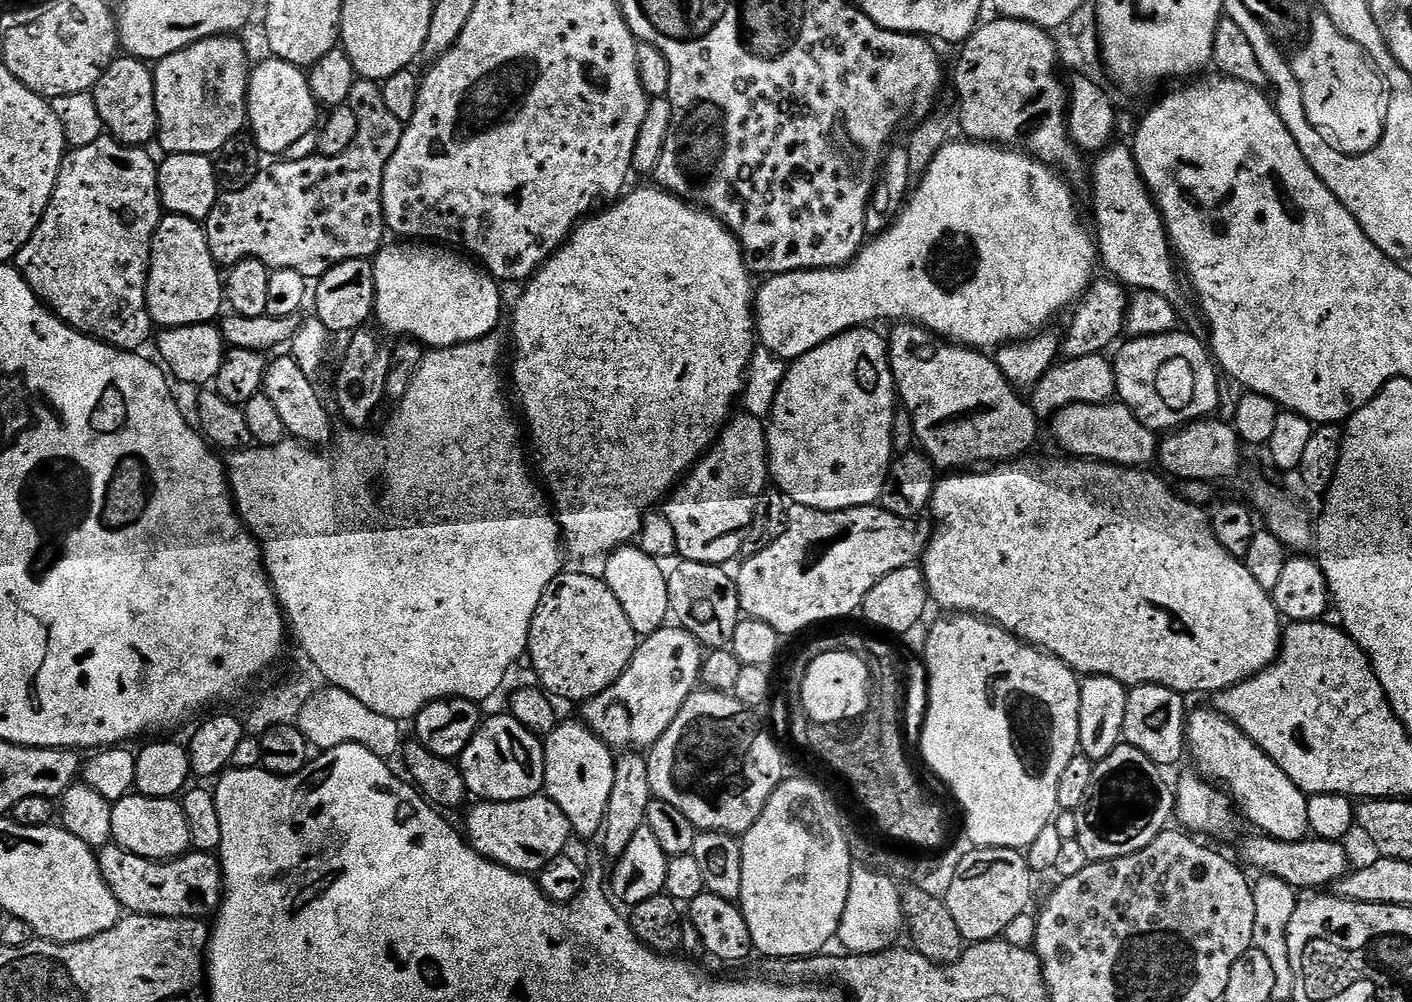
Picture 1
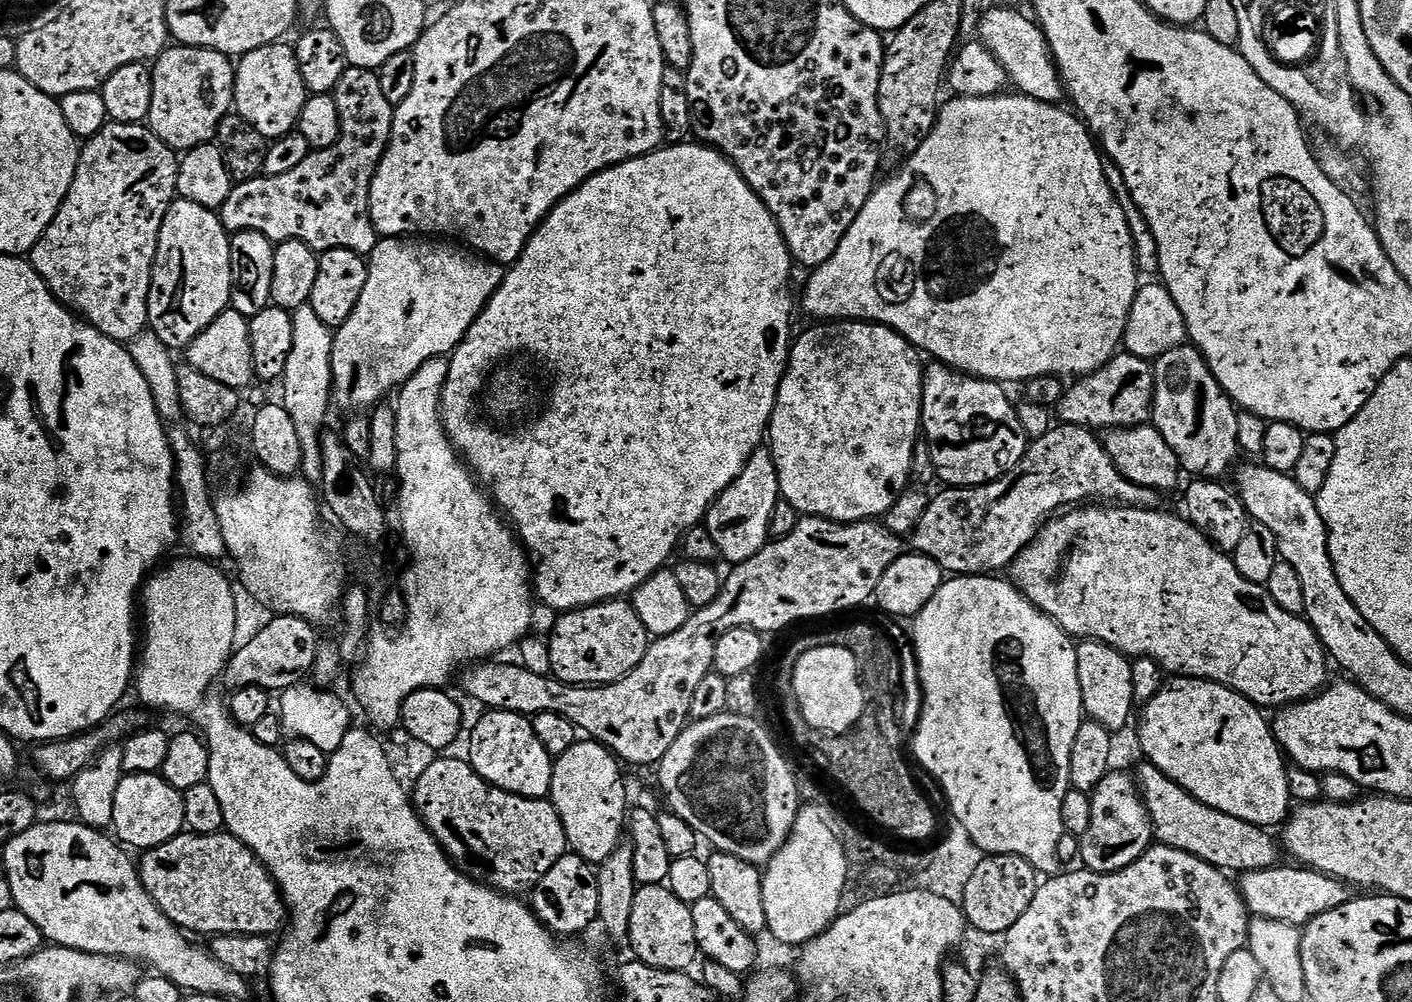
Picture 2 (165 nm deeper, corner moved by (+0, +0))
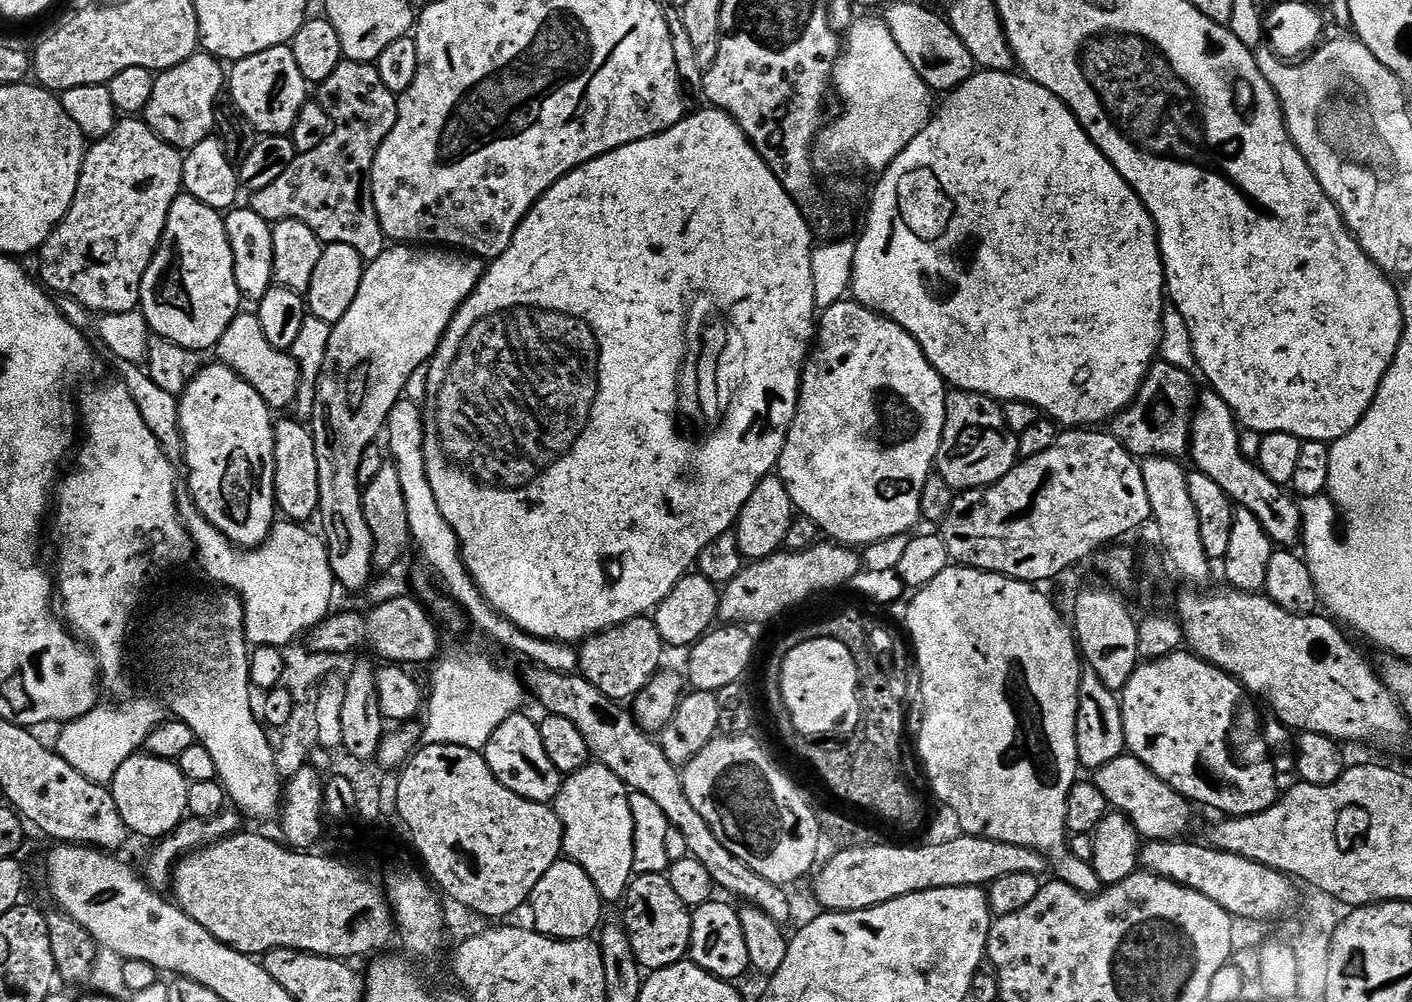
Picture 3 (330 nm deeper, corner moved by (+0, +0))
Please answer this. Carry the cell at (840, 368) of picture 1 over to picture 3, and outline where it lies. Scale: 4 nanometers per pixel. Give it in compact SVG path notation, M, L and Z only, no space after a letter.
M851 298L839 300L834 306L823 309L818 316L818 327L814 343L804 362L804 373L800 375L800 397L796 403L794 422L788 427L786 446L782 446L782 454L778 465L778 475L792 499L792 507L799 515L810 518L819 526L825 537L845 546L867 546L874 542L889 540L895 536L911 533L916 523L921 523L919 502L922 488L929 475L936 467L936 455L940 453L942 430L946 424L946 402L948 392L946 381L937 372L936 367L926 358L926 354L918 346L918 342L902 326L893 320L863 308Z

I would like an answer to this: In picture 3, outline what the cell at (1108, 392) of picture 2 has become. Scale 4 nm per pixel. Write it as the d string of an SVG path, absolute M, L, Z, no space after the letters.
M1157 359L1149 368L1135 400L1110 421L1110 431L1131 456L1170 456L1184 458L1190 452L1190 423L1198 391L1192 385L1192 372L1178 369L1168 362Z

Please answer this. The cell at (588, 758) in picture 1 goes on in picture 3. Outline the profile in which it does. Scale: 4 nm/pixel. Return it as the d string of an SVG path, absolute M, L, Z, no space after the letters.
M590 762L563 777L560 793L554 801L554 811L564 827L563 855L586 870L590 882L594 882L594 890L598 890L605 902L623 901L624 892L634 875L634 814L630 814L629 795L629 788L621 782L618 774L614 774L614 770L606 770L606 766Z

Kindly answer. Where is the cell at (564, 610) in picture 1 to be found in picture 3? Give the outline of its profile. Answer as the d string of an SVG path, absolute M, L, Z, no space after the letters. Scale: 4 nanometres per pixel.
M647 615L636 616L616 628L607 628L596 636L589 636L578 648L578 672L585 676L602 694L617 702L628 702L648 685L661 671L660 659L666 653L662 634L658 634L655 619Z

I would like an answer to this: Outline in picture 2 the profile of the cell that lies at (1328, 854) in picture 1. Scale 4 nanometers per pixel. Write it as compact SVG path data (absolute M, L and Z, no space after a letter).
M1151 762L1141 765L1138 783L1144 805L1148 807L1152 819L1152 831L1159 843L1182 850L1186 854L1194 854L1228 874L1266 870L1281 863L1282 844L1277 837L1276 840L1272 837L1275 835L1271 831L1206 806L1166 774L1162 774L1162 770L1155 768Z

